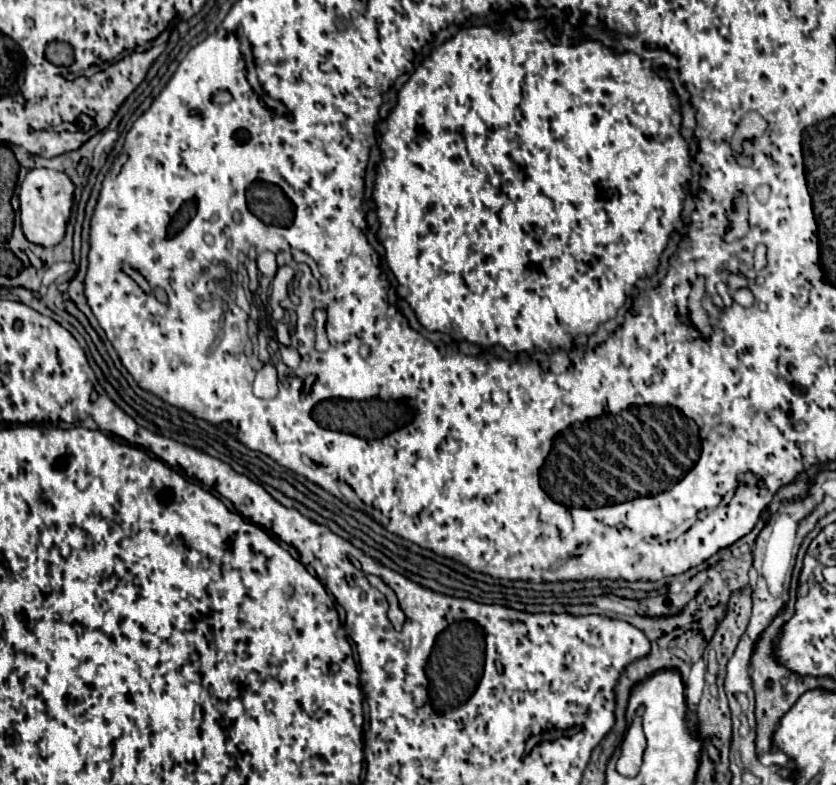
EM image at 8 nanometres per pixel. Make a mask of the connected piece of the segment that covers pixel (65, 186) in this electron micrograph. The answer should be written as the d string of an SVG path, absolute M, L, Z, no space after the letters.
M48 168L30 170L20 188L20 220L24 236L40 246L56 246L66 234L72 202L74 202L74 184L64 172Z

